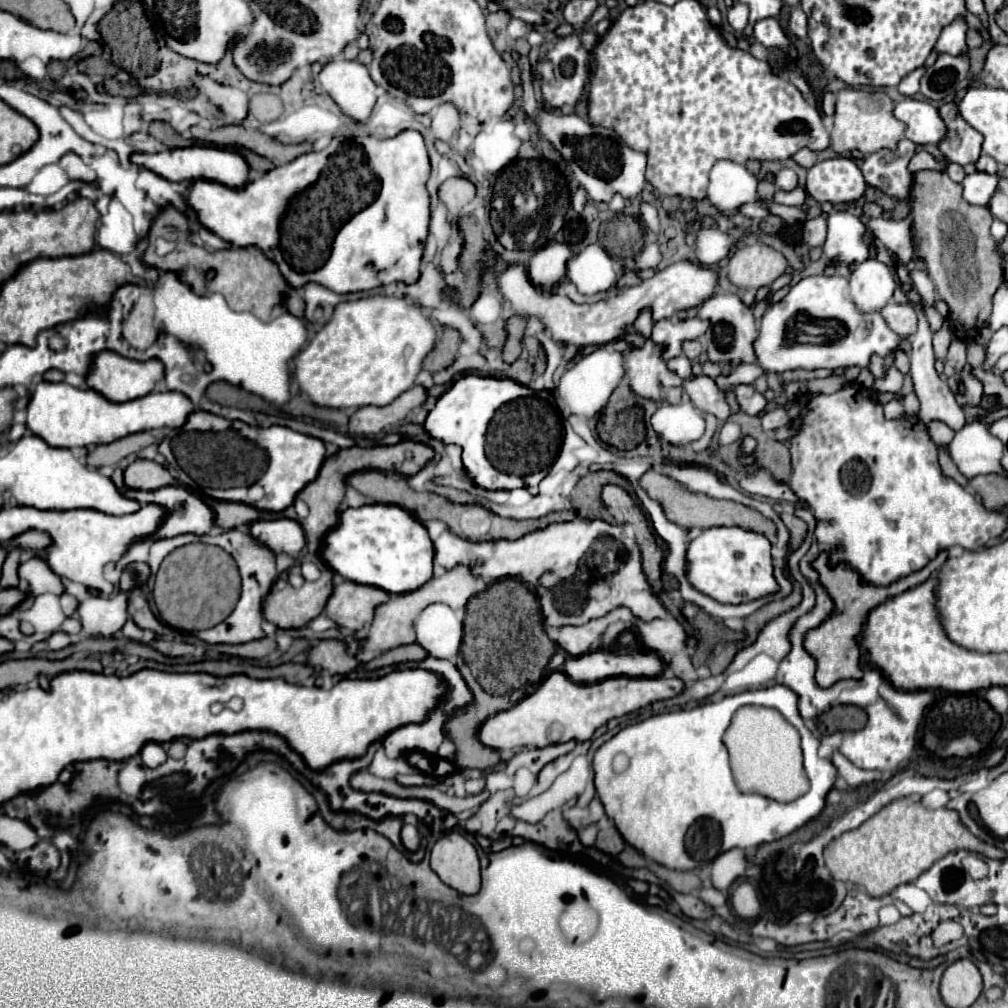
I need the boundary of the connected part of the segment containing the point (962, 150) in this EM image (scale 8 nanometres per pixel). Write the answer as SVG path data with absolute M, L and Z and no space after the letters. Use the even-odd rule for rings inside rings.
M955 102L943 104L939 108L939 116L947 128L945 138L939 142L939 150L945 154L945 158L961 166L975 162L981 154L983 134L979 134L973 126L967 126L967 122L959 118L959 108Z

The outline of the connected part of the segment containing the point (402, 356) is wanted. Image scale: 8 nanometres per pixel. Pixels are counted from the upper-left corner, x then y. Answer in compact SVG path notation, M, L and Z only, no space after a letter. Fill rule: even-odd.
M369 296L355 302L337 304L331 320L315 334L315 338L293 358L293 376L301 392L323 408L361 408L361 406L387 406L401 392L409 390L421 370L423 358L433 350L435 328L419 306L409 306L403 298Z

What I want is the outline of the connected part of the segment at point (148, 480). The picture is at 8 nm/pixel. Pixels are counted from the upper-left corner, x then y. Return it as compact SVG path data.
M135 460L123 474L125 486L133 490L157 490L173 484L173 476L167 468L151 460Z

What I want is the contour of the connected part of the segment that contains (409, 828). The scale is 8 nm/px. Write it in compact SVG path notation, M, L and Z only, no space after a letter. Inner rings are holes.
M407 822L405 826L403 826L403 830L401 830L401 842L403 842L403 846L409 850L409 852L415 852L417 848L419 848L419 832L417 832L417 826L415 824L411 824L411 822Z

